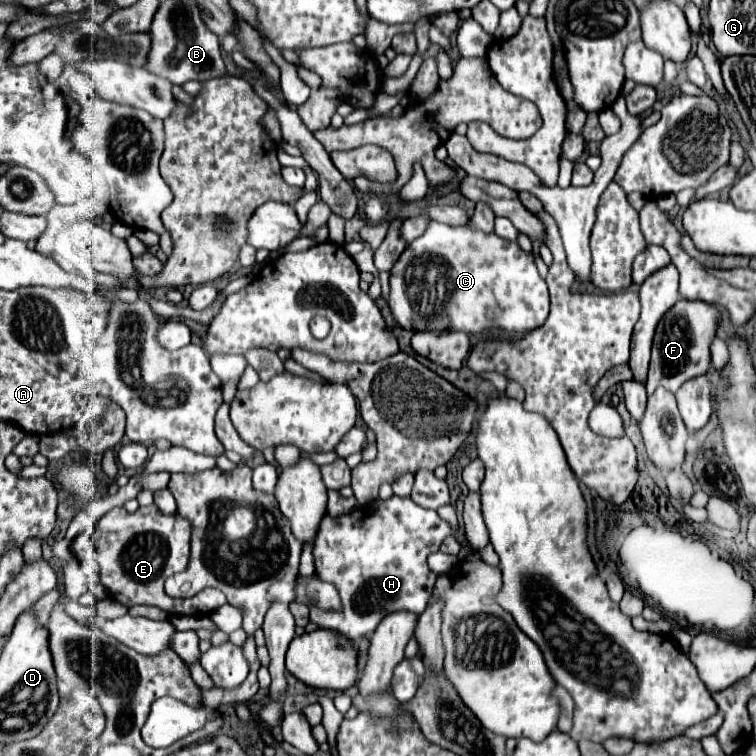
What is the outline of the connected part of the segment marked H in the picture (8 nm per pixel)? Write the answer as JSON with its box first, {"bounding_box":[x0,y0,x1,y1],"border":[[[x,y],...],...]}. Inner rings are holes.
{"bounding_box":[311,496,471,642],"border":[[[393,496],[389,500],[373,500],[371,504],[365,504],[363,508],[357,508],[351,514],[343,514],[337,518],[331,518],[329,514],[321,520],[319,532],[317,532],[317,542],[313,546],[313,556],[315,556],[315,572],[321,580],[333,582],[341,594],[343,602],[343,612],[323,612],[317,608],[311,608],[311,622],[323,626],[323,628],[333,628],[345,634],[347,638],[353,638],[353,642],[363,640],[365,636],[371,636],[381,618],[385,614],[395,612],[395,610],[409,610],[415,614],[421,614],[429,602],[429,594],[435,584],[435,574],[427,566],[427,556],[431,552],[437,552],[439,546],[447,536],[453,536],[459,540],[463,548],[471,550],[471,544],[465,538],[463,528],[457,532],[451,528],[449,522],[441,520],[435,510],[427,510],[417,506],[411,498],[399,498]]]}

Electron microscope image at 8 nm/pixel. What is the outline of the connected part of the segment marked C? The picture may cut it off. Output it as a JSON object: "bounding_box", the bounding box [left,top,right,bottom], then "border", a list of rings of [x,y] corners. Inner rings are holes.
{"bounding_box":[387,220,549,336],"border":[[[433,220],[433,222],[429,222],[427,232],[425,232],[421,238],[417,238],[413,244],[409,244],[405,256],[407,256],[407,258],[413,258],[413,256],[417,258],[417,256],[423,254],[423,252],[427,252],[427,260],[397,260],[395,266],[391,268],[387,306],[389,306],[393,318],[397,320],[397,324],[399,324],[403,330],[415,330],[415,332],[427,330],[427,332],[435,332],[435,334],[443,334],[443,332],[451,330],[451,332],[465,332],[465,334],[469,334],[469,336],[491,334],[491,332],[497,332],[497,330],[499,330],[499,332],[507,332],[507,334],[511,334],[511,332],[525,334],[525,332],[529,332],[529,330],[539,328],[539,326],[547,320],[547,316],[549,316],[549,290],[547,290],[547,284],[545,284],[545,280],[539,276],[539,272],[537,272],[535,258],[533,258],[531,254],[525,254],[525,252],[517,246],[517,242],[509,242],[509,240],[505,240],[505,238],[499,238],[497,234],[485,234],[485,232],[475,230],[475,228],[469,228],[469,226],[465,226],[465,228],[453,228],[453,226],[449,226],[449,224],[441,224],[441,222],[435,222],[435,220]]]}

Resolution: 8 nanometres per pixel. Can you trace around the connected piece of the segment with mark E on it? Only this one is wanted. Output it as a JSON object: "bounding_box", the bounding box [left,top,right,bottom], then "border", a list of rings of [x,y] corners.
{"bounding_box":[95,504,227,616],"border":[[[155,504],[141,506],[129,514],[123,506],[109,510],[95,528],[97,562],[101,566],[101,582],[111,598],[125,606],[151,604],[169,614],[205,616],[227,602],[225,594],[217,588],[205,588],[191,598],[171,598],[165,594],[163,584],[171,574],[185,570],[189,562],[191,526],[189,520],[177,514],[163,514]]]}

